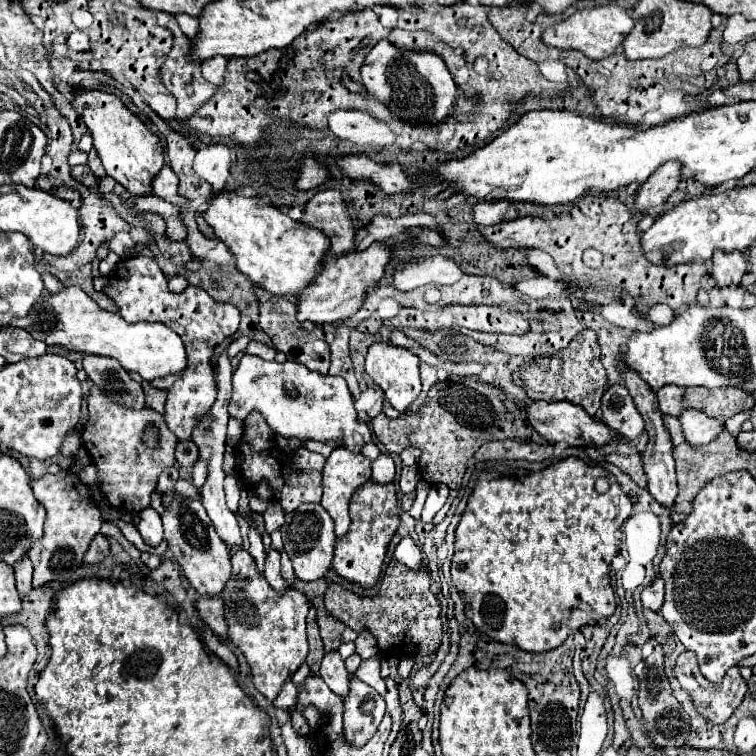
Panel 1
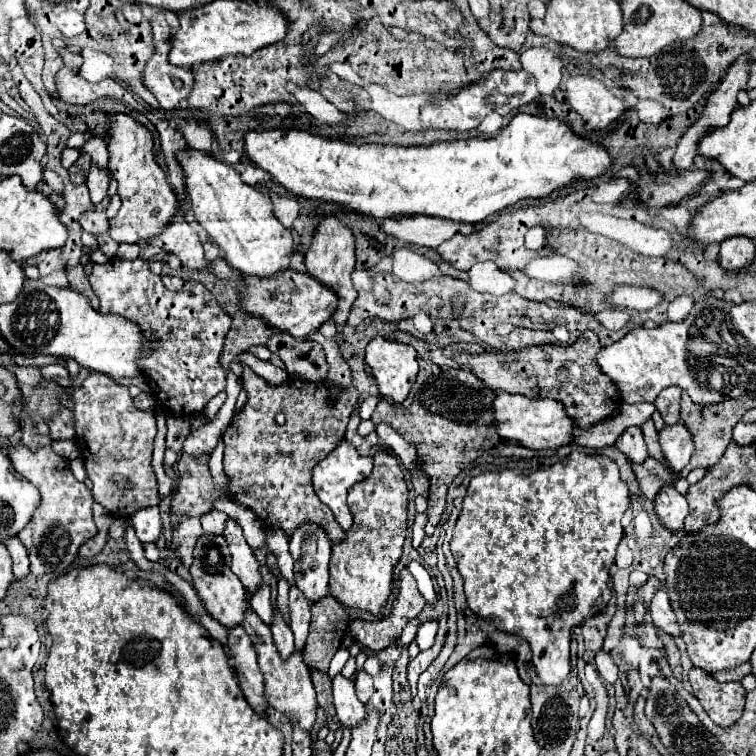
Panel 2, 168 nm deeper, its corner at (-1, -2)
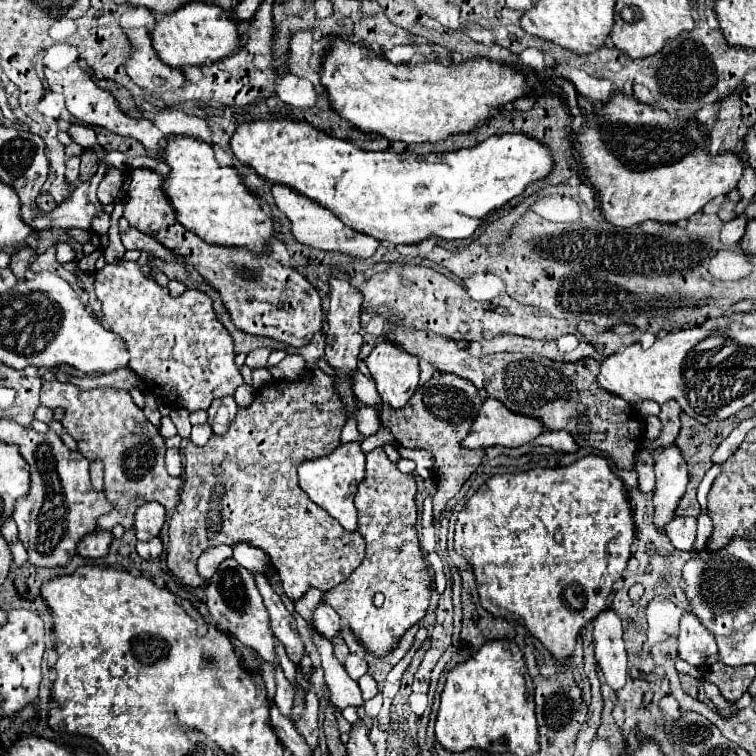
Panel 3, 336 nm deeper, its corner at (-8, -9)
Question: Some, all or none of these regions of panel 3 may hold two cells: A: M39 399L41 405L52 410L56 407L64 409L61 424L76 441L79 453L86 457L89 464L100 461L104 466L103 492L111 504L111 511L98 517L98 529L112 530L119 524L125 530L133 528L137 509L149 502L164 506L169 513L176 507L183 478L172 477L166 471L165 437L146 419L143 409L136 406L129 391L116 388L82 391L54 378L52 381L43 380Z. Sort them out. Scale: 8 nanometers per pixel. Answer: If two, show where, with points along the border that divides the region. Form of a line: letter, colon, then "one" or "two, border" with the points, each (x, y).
A: one

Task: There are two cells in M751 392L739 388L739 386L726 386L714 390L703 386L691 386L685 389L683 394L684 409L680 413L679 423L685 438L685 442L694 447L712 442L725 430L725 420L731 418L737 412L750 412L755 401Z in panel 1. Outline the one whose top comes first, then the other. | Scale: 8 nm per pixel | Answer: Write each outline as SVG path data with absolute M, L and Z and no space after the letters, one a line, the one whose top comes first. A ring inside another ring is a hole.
M691 386L683 394L684 407L704 412L709 417L725 422L737 412L750 412L755 401L751 392L739 386L726 386L714 390L703 386Z
M687 407L680 413L679 423L685 442L694 447L712 442L725 430L725 423L720 422L720 418L709 417L702 411Z

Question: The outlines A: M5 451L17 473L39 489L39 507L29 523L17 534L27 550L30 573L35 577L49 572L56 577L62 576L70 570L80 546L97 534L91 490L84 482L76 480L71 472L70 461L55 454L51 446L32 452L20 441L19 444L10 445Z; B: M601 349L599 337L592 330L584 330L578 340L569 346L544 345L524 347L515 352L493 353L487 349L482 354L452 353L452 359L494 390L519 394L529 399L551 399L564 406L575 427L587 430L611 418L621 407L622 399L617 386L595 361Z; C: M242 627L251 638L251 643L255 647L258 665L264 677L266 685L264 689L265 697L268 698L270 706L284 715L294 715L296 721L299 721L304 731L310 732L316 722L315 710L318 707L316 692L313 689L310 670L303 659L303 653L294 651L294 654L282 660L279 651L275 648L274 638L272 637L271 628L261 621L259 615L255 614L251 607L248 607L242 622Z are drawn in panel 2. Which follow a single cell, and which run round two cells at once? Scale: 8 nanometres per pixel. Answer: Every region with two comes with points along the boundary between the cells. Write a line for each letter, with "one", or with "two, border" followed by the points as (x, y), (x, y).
A: one
B: one
C: one

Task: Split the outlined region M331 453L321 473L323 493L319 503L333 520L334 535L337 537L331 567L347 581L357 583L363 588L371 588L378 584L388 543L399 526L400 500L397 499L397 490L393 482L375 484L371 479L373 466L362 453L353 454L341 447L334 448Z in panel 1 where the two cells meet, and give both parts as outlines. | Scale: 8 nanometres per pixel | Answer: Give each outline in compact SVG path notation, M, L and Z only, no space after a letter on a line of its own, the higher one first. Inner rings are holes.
M341 447L334 448L331 453L321 473L323 493L319 504L330 516L330 519L333 520L334 535L341 537L344 536L344 533L349 530L351 525L349 502L352 494L358 490L358 487L371 479L373 466L370 460L363 456L362 453L353 454L353 452L349 452L349 450Z
M373 479L365 482L352 494L349 502L351 525L344 536L335 540L332 569L347 581L357 583L363 588L371 588L378 584L383 570L387 546L400 522L400 500L397 499L393 482L378 485Z

